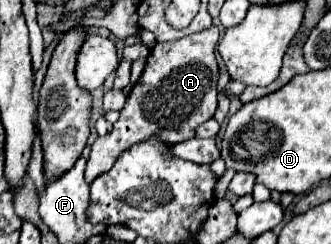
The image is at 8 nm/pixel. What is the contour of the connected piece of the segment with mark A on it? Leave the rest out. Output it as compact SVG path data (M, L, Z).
M212 24L210 28L186 36L182 40L166 44L158 42L154 46L146 60L146 68L138 84L132 88L112 132L104 138L96 138L96 142L92 144L92 152L86 166L88 182L108 172L118 160L120 152L128 150L140 140L158 136L168 144L178 144L192 138L196 126L214 116L218 106L216 82L220 74L216 60L216 44L218 28Z

